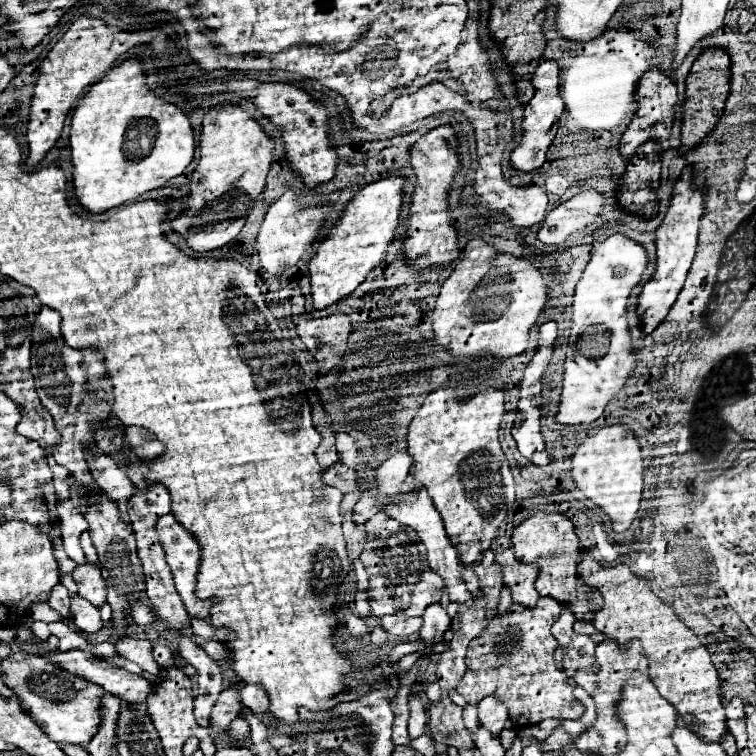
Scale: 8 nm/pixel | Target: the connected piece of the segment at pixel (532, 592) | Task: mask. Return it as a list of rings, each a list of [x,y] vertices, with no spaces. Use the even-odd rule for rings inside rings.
[[[509,551],[507,555],[501,557],[501,563],[503,563],[503,583],[509,585],[513,601],[525,607],[535,607],[539,599],[539,593],[535,589],[535,581],[539,577],[537,563],[521,563],[519,559],[511,557]]]

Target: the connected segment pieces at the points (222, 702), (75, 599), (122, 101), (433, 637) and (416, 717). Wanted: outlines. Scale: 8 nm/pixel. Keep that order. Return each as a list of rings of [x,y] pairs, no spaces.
[[[241,683],[229,685],[227,689],[221,691],[221,695],[211,711],[211,723],[213,723],[215,733],[223,733],[227,729],[229,721],[239,715],[239,711],[241,711],[239,691],[241,691]]]
[[[71,595],[71,605],[69,605],[73,623],[77,625],[77,629],[93,633],[97,629],[101,629],[103,621],[99,617],[99,609],[95,605],[91,605],[89,601],[85,601],[81,595]]]
[[[129,57],[121,65],[113,67],[103,79],[99,79],[73,113],[69,135],[73,155],[73,185],[79,203],[91,213],[107,211],[137,199],[149,189],[167,185],[167,181],[175,175],[181,175],[193,159],[195,133],[189,117],[179,109],[179,105],[167,103],[155,95],[145,79],[147,73],[143,71],[143,61],[139,57]]]
[[[431,603],[423,613],[423,627],[419,629],[419,635],[423,641],[433,643],[439,641],[449,627],[451,627],[451,617],[447,615],[445,607],[441,603]]]
[[[419,691],[409,693],[409,737],[415,739],[425,733],[427,725],[427,711],[423,709],[423,701],[419,697]]]

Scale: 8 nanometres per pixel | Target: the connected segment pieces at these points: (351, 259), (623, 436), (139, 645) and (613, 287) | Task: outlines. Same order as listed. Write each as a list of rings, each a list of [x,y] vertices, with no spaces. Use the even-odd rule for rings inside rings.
[[[391,175],[363,187],[343,211],[341,221],[331,229],[309,263],[313,307],[323,309],[349,293],[353,293],[365,277],[387,259],[389,245],[395,243],[395,233],[401,223],[405,177]]]
[[[623,423],[599,429],[587,437],[573,455],[573,479],[587,499],[597,507],[603,507],[613,521],[615,531],[629,529],[635,519],[643,493],[643,457],[639,437]]]
[[[125,637],[121,641],[117,641],[115,645],[117,653],[123,655],[125,659],[141,665],[145,671],[149,671],[151,675],[159,673],[159,665],[153,659],[153,643],[149,639],[133,639],[133,637]]]
[[[613,233],[593,251],[573,295],[573,323],[567,347],[571,353],[567,353],[565,359],[557,423],[579,425],[599,419],[607,403],[621,391],[635,369],[637,349],[633,349],[631,331],[627,327],[627,297],[641,281],[647,263],[645,245],[623,233]],[[603,333],[607,333],[607,337],[603,337]]]

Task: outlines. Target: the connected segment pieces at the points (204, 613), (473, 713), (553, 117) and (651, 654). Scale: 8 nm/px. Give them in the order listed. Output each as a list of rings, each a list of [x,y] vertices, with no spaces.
[[[169,513],[169,515],[163,515],[163,517],[157,521],[157,535],[159,535],[159,541],[161,541],[163,549],[165,549],[167,565],[169,565],[171,571],[173,571],[173,579],[175,579],[177,593],[181,595],[189,617],[195,617],[195,619],[201,619],[201,621],[205,621],[205,623],[211,623],[209,615],[211,615],[211,605],[213,605],[215,601],[213,601],[213,599],[199,599],[199,597],[195,595],[195,583],[197,583],[199,559],[201,559],[201,545],[199,545],[199,541],[197,541],[195,535],[189,533],[181,523],[177,523],[177,519],[175,519],[171,513]]]
[[[465,705],[463,707],[463,721],[465,721],[465,725],[469,727],[469,731],[471,733],[475,733],[475,727],[479,725],[479,721],[477,721],[477,705]]]
[[[543,59],[541,65],[537,67],[533,75],[533,85],[535,85],[535,95],[533,99],[525,105],[525,115],[523,115],[523,141],[521,145],[511,153],[511,167],[519,171],[533,171],[539,169],[545,163],[545,153],[555,139],[559,119],[565,111],[563,101],[559,101],[559,63],[553,59]]]
[[[625,563],[617,565],[615,571],[619,571],[617,575],[621,577],[627,577],[627,581],[603,589],[603,607],[595,611],[595,629],[619,643],[627,643],[633,637],[641,639],[649,659],[649,677],[659,693],[677,709],[693,733],[703,741],[719,741],[727,731],[727,717],[721,705],[717,669],[711,663],[707,647],[677,613],[653,593],[649,579],[633,575]]]

